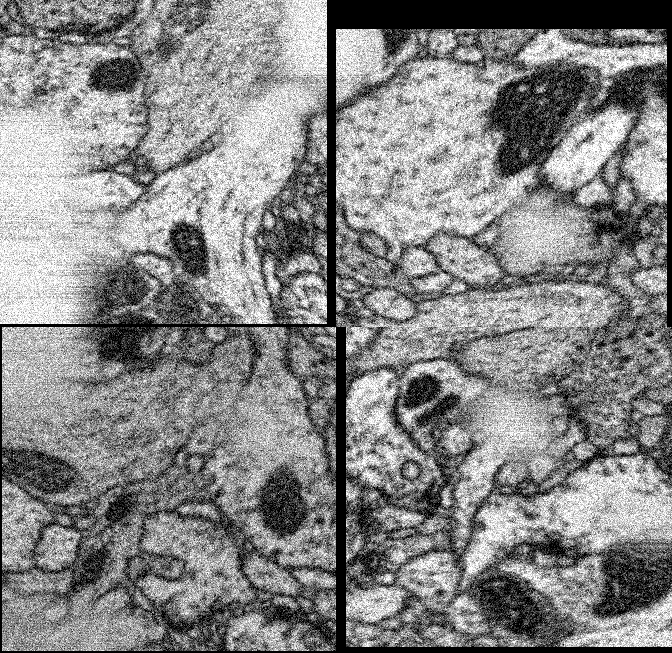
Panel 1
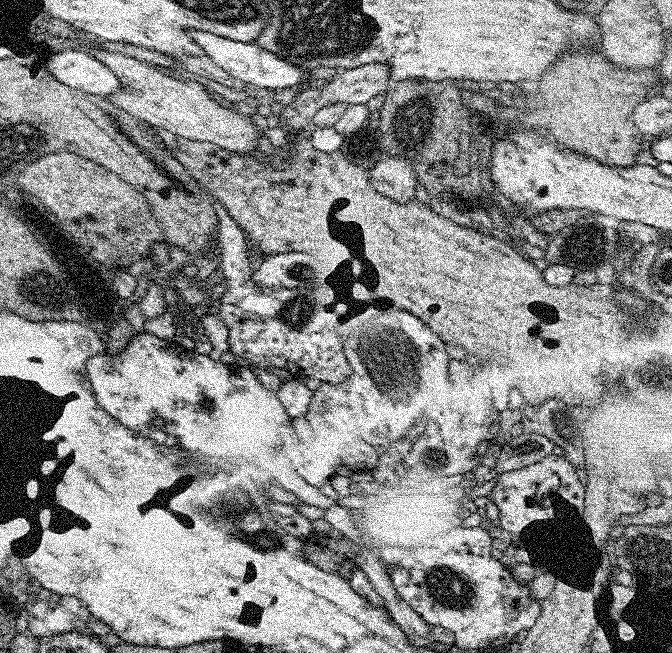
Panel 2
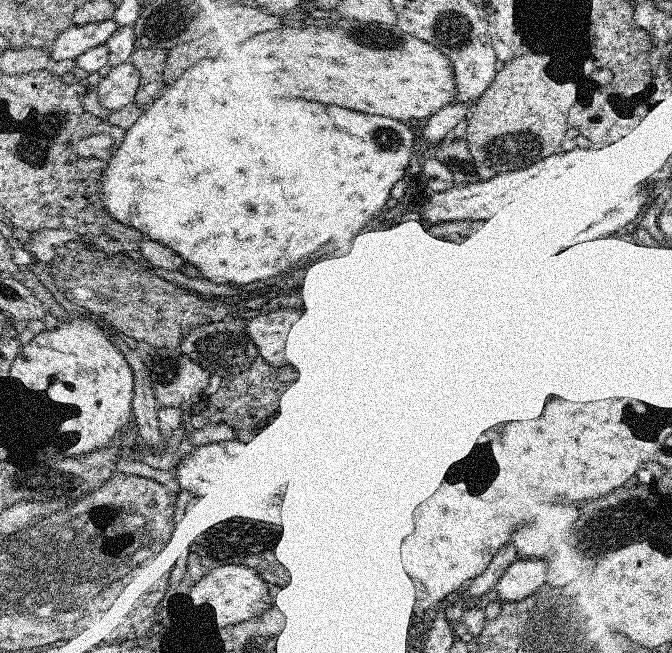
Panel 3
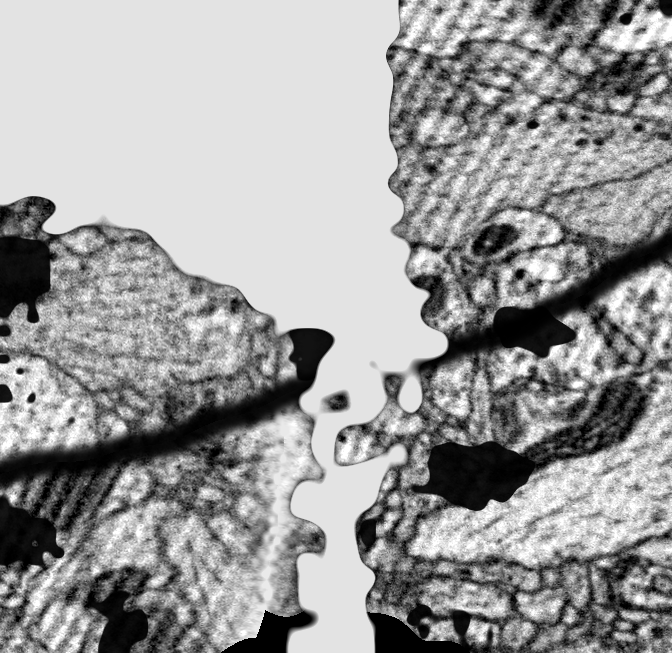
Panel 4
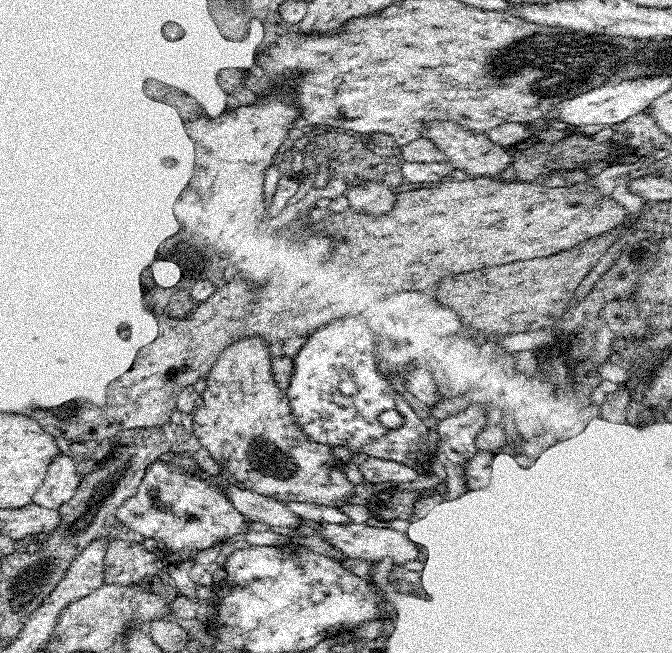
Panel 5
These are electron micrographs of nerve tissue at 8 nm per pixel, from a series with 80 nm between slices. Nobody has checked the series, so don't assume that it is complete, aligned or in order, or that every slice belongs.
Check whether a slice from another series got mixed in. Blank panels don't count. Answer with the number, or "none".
3

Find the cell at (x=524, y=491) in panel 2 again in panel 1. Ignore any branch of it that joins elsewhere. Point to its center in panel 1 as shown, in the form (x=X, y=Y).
(x=213, y=571)

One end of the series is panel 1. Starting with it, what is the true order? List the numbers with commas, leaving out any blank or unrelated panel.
1, 5, 4, 2

